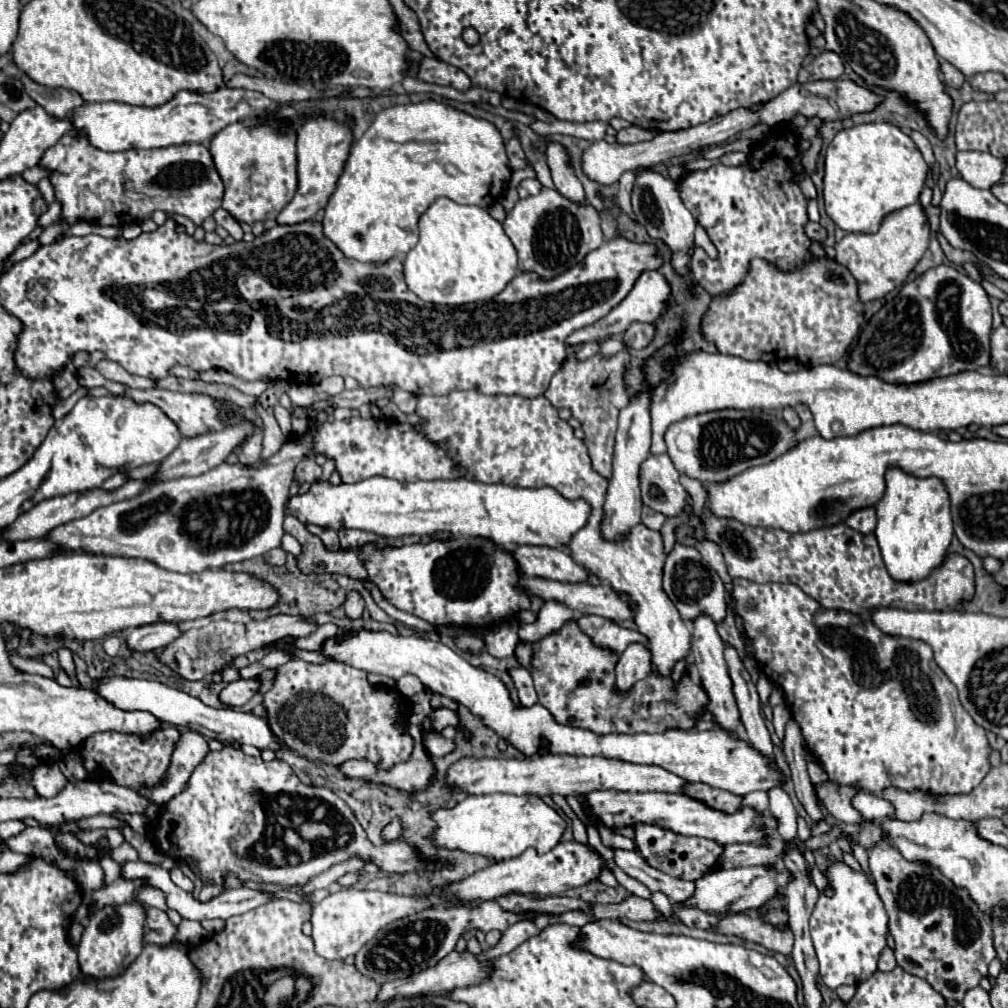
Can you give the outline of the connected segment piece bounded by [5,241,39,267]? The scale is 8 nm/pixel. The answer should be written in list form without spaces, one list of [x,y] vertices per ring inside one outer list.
[[[31,241],[31,243],[27,243],[27,245],[19,245],[19,247],[15,249],[15,253],[11,253],[9,263],[7,263],[5,267],[11,267],[15,261],[21,261],[21,259],[31,257],[31,255],[33,255],[37,249],[39,249],[39,243],[37,243],[37,241]]]

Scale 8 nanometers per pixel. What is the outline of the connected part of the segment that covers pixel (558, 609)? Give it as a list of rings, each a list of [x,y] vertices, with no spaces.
[[[547,601],[539,609],[533,623],[519,625],[519,639],[525,643],[535,643],[551,633],[557,633],[569,621],[577,621],[577,615],[571,609],[565,605],[555,605],[555,601]]]

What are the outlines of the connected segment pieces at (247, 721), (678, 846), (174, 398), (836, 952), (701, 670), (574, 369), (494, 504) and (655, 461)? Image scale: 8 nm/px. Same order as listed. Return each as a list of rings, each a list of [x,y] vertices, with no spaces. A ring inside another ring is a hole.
[[[101,677],[95,681],[97,693],[109,701],[111,705],[123,709],[123,711],[147,711],[155,715],[159,721],[165,721],[173,727],[183,727],[191,731],[199,731],[203,737],[211,737],[217,741],[227,743],[245,743],[253,745],[257,749],[279,749],[277,741],[273,739],[273,733],[267,725],[267,719],[259,719],[249,713],[239,713],[233,709],[213,709],[201,703],[197,697],[191,697],[179,689],[173,689],[169,685],[163,685],[159,681],[147,681],[147,679],[129,679],[129,677]]]
[[[639,825],[639,829],[635,829],[635,843],[649,865],[685,881],[696,881],[709,873],[711,865],[715,865],[715,857],[719,857],[719,853],[723,851],[723,847],[711,839],[681,837],[677,833],[653,825]]]
[[[127,389],[123,395],[135,403],[157,405],[171,421],[175,421],[183,437],[197,437],[223,429],[215,399],[209,395],[175,393],[165,389]]]
[[[835,861],[825,869],[825,879],[833,895],[819,893],[811,913],[811,939],[819,959],[819,977],[829,989],[859,985],[877,971],[877,961],[887,947],[889,917],[869,873],[857,873],[845,861]]]
[[[697,617],[693,621],[693,641],[691,641],[691,655],[693,655],[693,665],[697,667],[697,673],[701,677],[701,687],[707,693],[707,709],[715,717],[715,723],[729,735],[737,735],[737,729],[741,725],[739,717],[739,707],[735,701],[733,693],[733,681],[729,677],[729,667],[725,661],[725,645],[717,633],[715,623],[709,617]]]
[[[619,351],[613,357],[605,357],[601,353],[579,361],[575,353],[571,353],[561,369],[553,375],[545,397],[551,401],[555,409],[569,409],[571,415],[581,423],[585,433],[585,445],[589,449],[589,457],[593,463],[593,471],[601,477],[611,479],[613,475],[613,447],[615,447],[615,431],[617,431],[617,415],[629,403],[625,371],[631,365],[631,355],[627,351]]]
[[[369,477],[365,481],[359,481],[355,485],[331,485],[331,483],[315,483],[305,495],[295,495],[287,501],[287,513],[295,515],[301,523],[315,523],[319,527],[327,527],[327,529],[333,529],[333,531],[339,531],[343,527],[347,529],[361,529],[361,531],[371,531],[371,533],[377,533],[377,535],[383,535],[383,537],[391,537],[391,539],[397,539],[397,537],[403,537],[403,535],[415,535],[415,537],[427,537],[431,533],[437,533],[437,531],[449,531],[453,535],[471,535],[471,537],[483,537],[483,539],[491,539],[493,545],[499,545],[503,549],[513,549],[517,545],[547,545],[547,547],[559,547],[559,545],[569,545],[571,537],[583,529],[587,525],[587,519],[591,515],[591,505],[585,501],[585,499],[567,499],[563,497],[557,489],[553,487],[537,487],[537,489],[531,489],[531,487],[511,487],[511,485],[505,485],[505,483],[481,483],[477,479],[453,479],[453,481],[415,481],[415,483],[401,483],[401,481],[395,481],[395,479],[389,479],[389,477]]]
[[[667,453],[649,455],[641,463],[639,481],[641,481],[643,505],[667,517],[679,515],[683,511],[687,491],[679,483],[679,471],[675,469]]]

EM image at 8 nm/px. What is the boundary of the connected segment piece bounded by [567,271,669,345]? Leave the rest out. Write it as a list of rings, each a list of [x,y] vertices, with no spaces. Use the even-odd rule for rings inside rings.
[[[643,271],[639,275],[639,279],[635,281],[633,289],[629,291],[629,295],[615,309],[611,309],[611,313],[607,317],[599,319],[595,325],[589,325],[589,327],[583,327],[583,329],[575,331],[567,339],[567,343],[569,345],[577,345],[577,343],[585,343],[585,341],[603,341],[609,335],[617,335],[617,333],[625,331],[633,321],[647,321],[647,323],[651,323],[651,321],[655,321],[663,313],[667,297],[669,297],[669,285],[663,279],[663,275],[659,275],[657,271]]]

